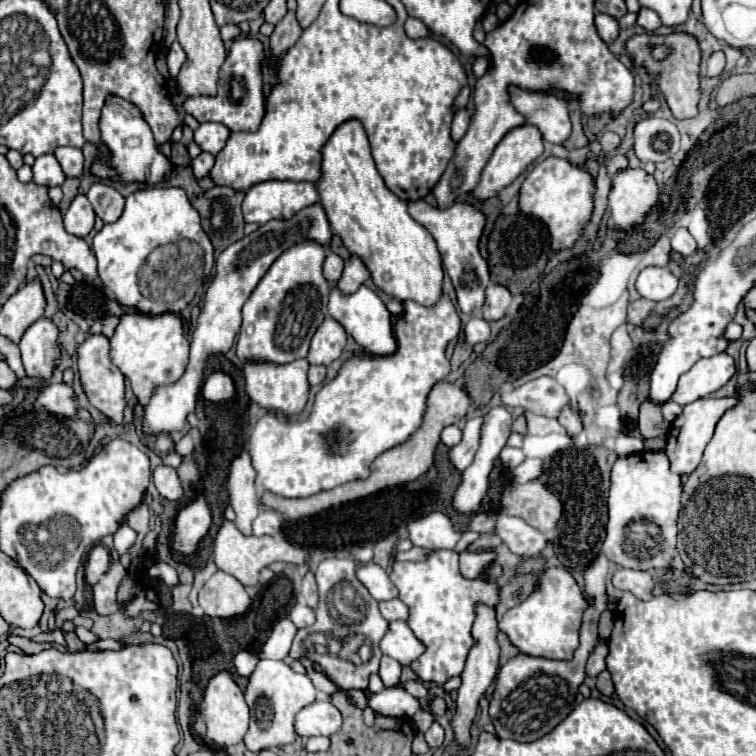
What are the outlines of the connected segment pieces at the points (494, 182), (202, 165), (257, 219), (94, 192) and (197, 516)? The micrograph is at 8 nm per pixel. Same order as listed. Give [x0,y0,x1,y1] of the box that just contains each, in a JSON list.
[[470,125,544,201],[192,153,216,179],[242,181,318,225],[86,183,124,223],[171,492,212,555]]

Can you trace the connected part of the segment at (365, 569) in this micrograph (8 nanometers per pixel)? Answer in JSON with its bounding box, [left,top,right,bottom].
[356,563,398,601]

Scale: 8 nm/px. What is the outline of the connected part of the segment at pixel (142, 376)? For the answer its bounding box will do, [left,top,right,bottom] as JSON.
[110,313,188,405]

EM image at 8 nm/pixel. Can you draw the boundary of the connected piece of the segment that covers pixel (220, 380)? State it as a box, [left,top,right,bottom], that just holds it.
[202,373,234,403]

